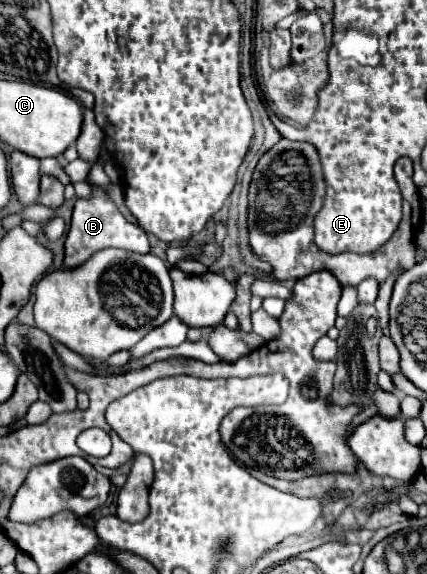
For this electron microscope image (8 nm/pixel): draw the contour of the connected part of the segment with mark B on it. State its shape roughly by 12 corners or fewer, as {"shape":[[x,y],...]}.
{"shape":[[101,165],[77,199],[65,241],[65,267],[117,247],[149,253],[151,245],[109,197]]}

